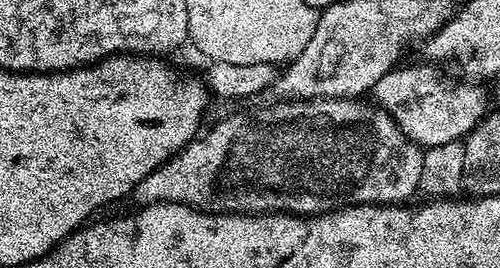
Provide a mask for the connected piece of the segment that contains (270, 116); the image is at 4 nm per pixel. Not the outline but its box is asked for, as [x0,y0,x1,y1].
[129,99,425,215]

